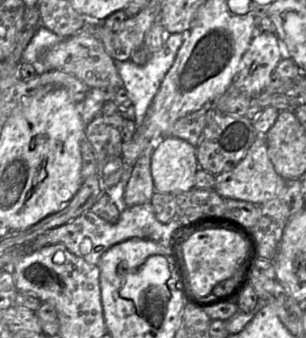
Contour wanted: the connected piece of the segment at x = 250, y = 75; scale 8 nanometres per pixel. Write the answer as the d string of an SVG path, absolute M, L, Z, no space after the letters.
M256 33L242 57L233 84L248 97L257 97L264 91L281 61L278 41L275 33Z

